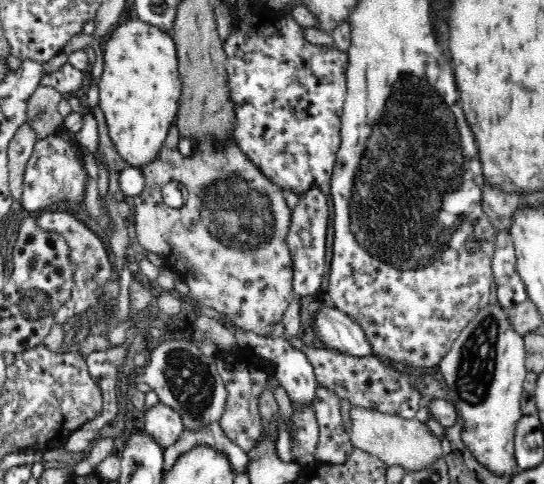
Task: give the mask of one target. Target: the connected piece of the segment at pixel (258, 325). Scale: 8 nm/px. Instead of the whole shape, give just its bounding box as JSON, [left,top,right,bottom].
[133,115,295,338]

